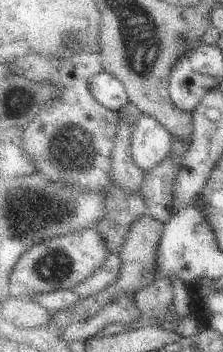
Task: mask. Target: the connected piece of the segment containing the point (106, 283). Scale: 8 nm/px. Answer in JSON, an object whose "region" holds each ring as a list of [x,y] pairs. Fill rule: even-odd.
{"region":[[[121,253],[112,254],[110,259],[104,263],[104,267],[90,279],[86,279],[75,291],[81,298],[87,300],[114,285],[122,275],[122,271],[124,271],[124,259]]]}

